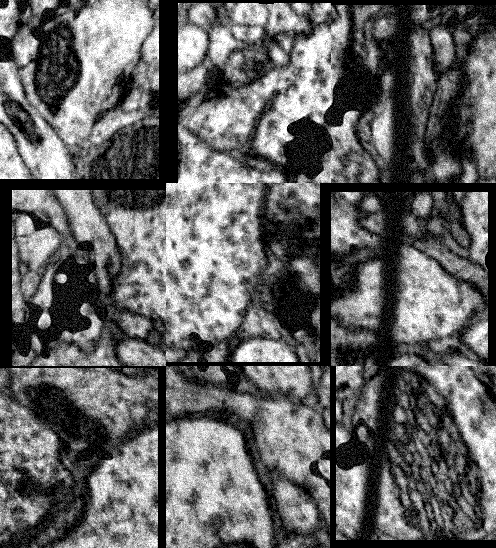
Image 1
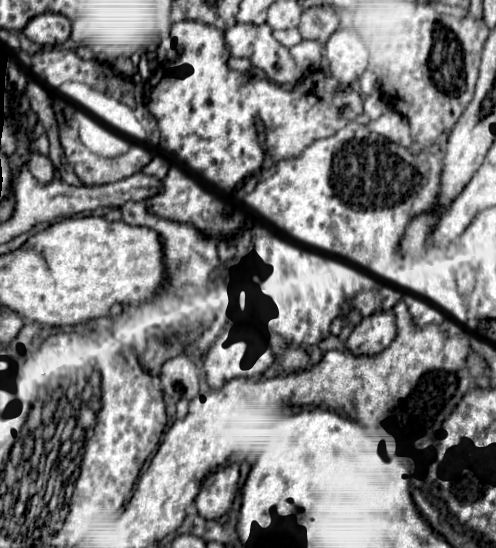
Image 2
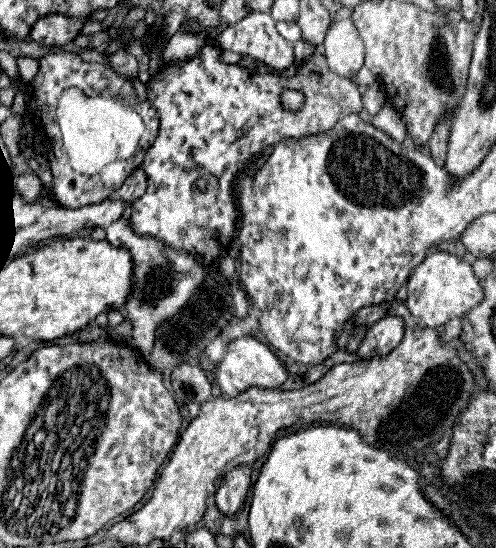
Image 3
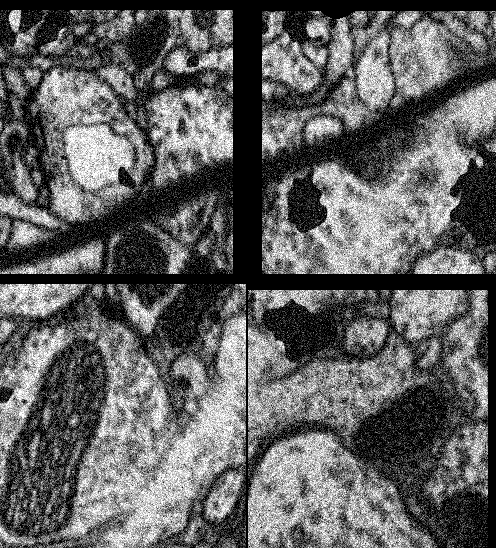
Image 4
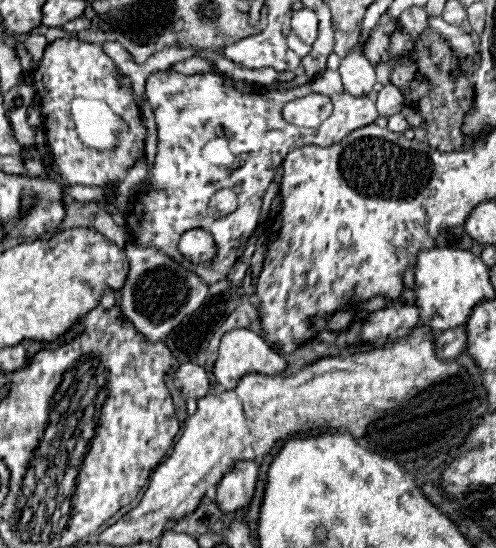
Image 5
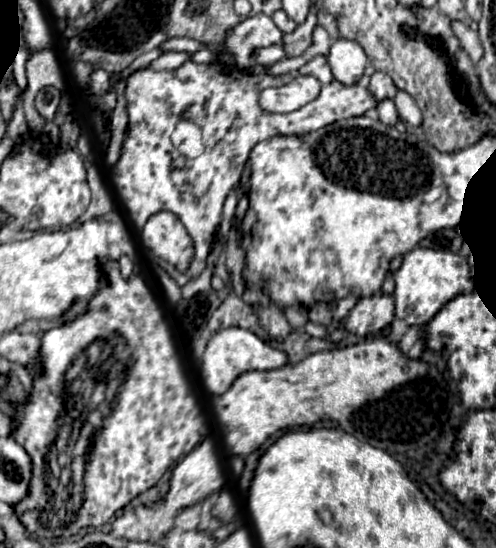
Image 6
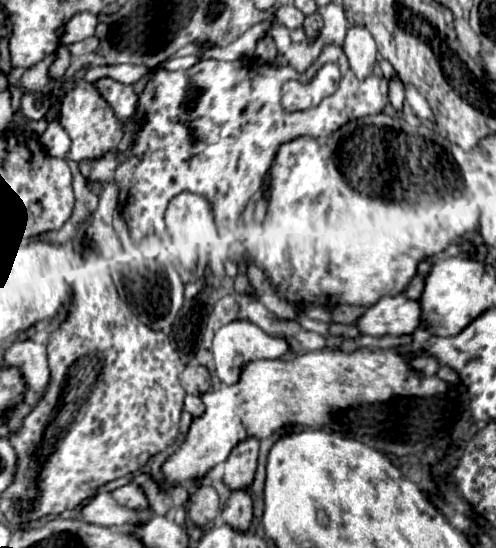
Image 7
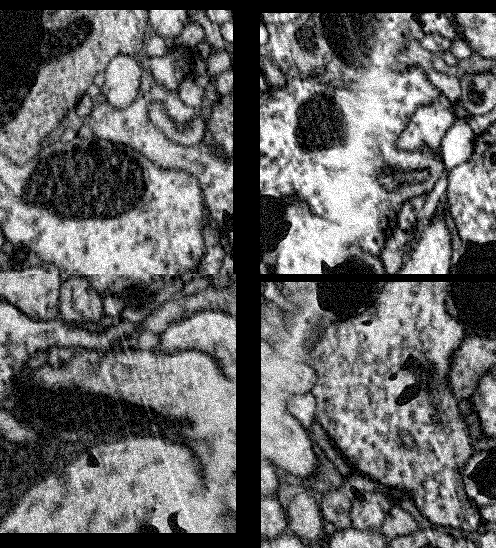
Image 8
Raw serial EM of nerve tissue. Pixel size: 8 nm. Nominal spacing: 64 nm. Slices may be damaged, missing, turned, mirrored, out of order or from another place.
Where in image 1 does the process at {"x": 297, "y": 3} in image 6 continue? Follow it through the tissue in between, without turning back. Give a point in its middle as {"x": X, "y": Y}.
{"x": 252, "y": 9}

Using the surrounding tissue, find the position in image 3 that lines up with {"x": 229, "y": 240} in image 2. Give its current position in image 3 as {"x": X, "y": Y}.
{"x": 207, "y": 258}

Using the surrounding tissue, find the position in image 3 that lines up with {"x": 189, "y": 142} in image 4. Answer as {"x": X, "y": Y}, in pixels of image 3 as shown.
{"x": 191, "y": 111}

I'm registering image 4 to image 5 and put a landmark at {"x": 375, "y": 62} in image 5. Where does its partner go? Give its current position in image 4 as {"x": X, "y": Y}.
{"x": 395, "y": 70}

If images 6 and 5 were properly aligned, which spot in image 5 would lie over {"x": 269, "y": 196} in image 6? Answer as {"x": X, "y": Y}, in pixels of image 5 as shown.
{"x": 304, "y": 204}

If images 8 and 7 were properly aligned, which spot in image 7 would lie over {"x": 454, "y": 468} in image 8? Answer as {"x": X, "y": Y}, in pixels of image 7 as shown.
{"x": 42, "y": 457}

